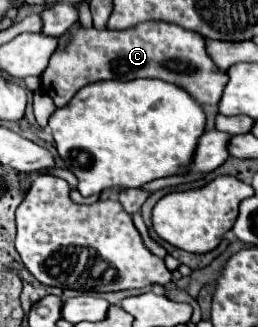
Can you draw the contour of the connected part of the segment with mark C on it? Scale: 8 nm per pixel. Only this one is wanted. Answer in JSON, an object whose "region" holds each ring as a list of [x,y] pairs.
{"region":[[[143,21],[141,25],[123,31],[99,31],[85,27],[71,31],[65,49],[55,51],[49,61],[49,67],[43,75],[43,89],[57,107],[63,107],[75,97],[75,93],[83,85],[105,79],[131,81],[137,77],[155,77],[179,85],[199,103],[213,105],[221,101],[223,87],[227,85],[227,75],[223,75],[223,69],[217,69],[217,65],[207,53],[205,37],[181,29],[181,25],[177,23]]]}

